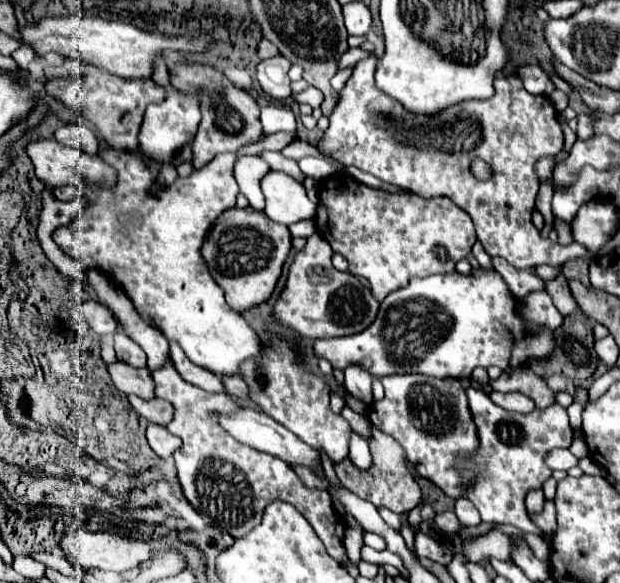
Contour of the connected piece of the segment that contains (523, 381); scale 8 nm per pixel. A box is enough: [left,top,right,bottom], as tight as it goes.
[490,368,554,408]

